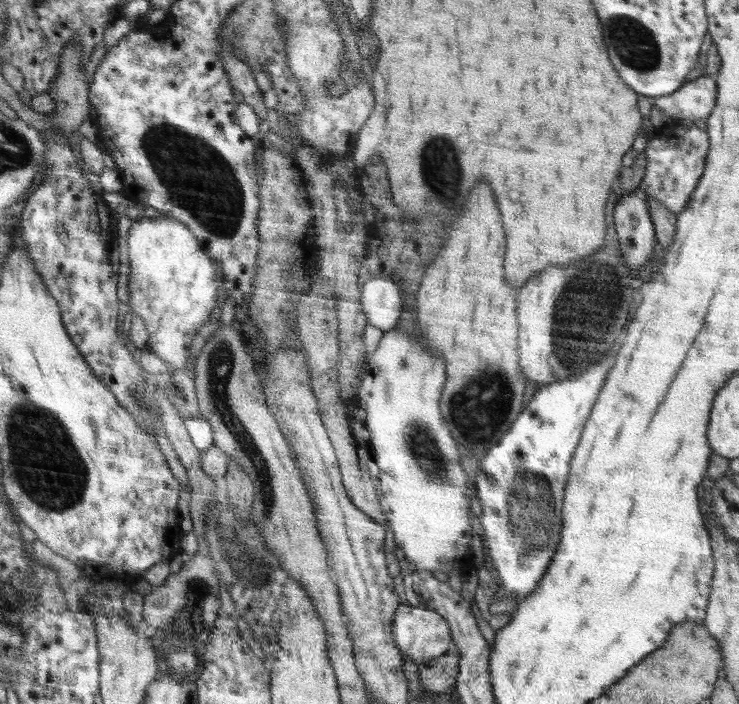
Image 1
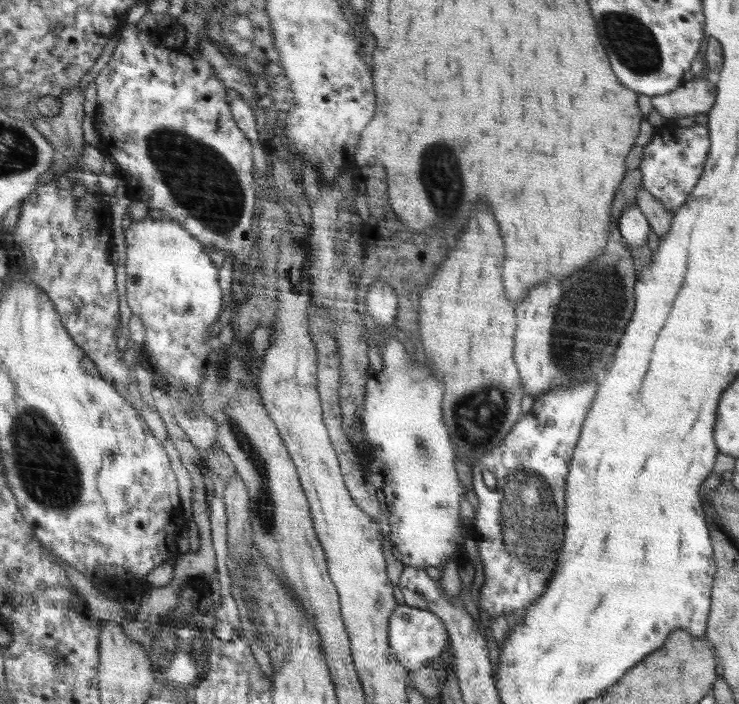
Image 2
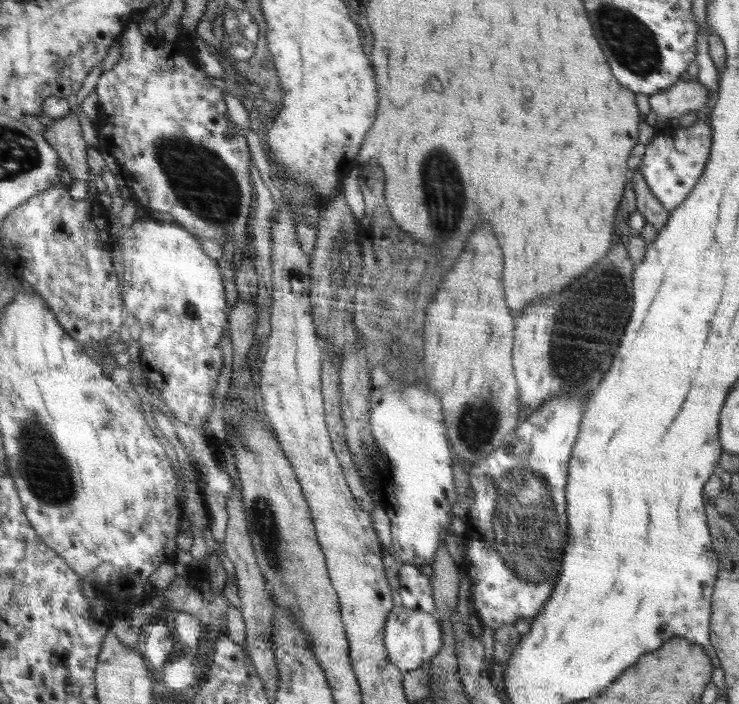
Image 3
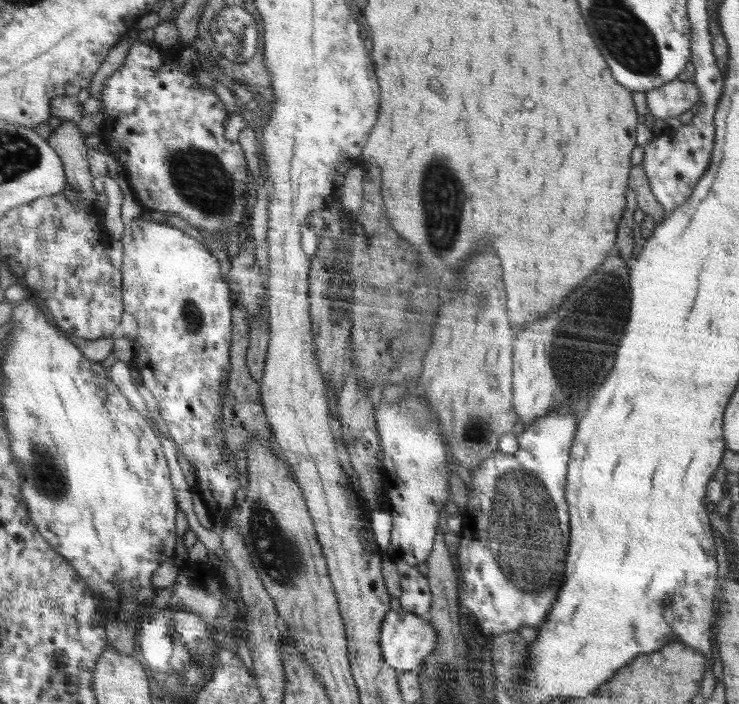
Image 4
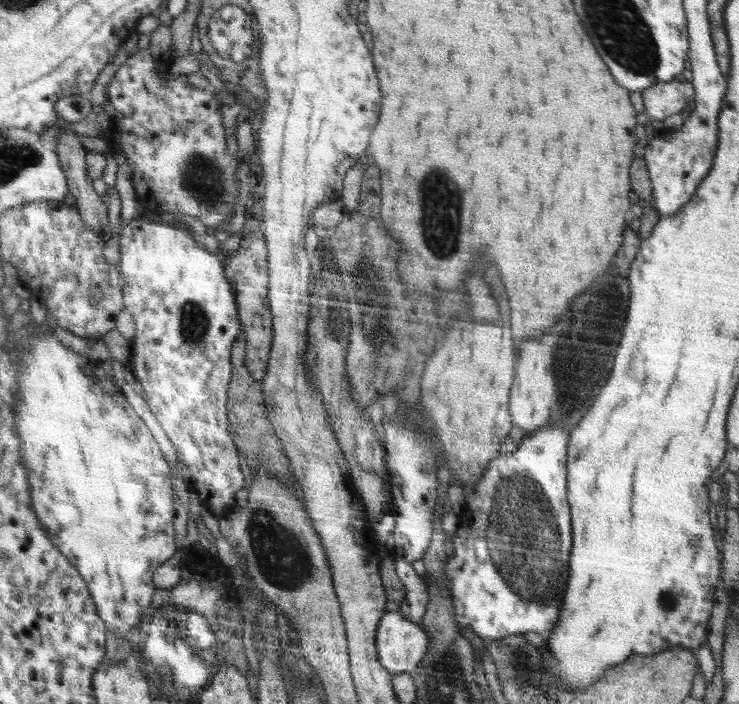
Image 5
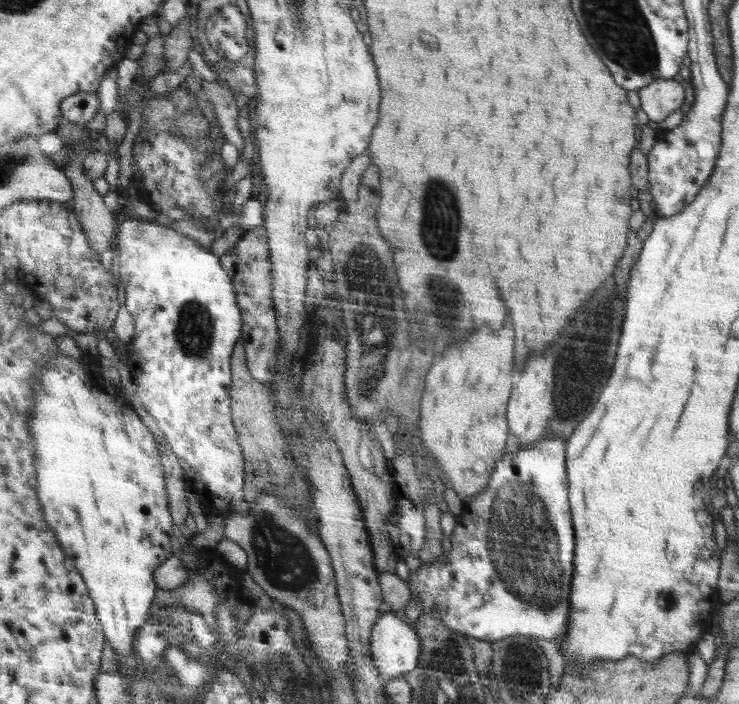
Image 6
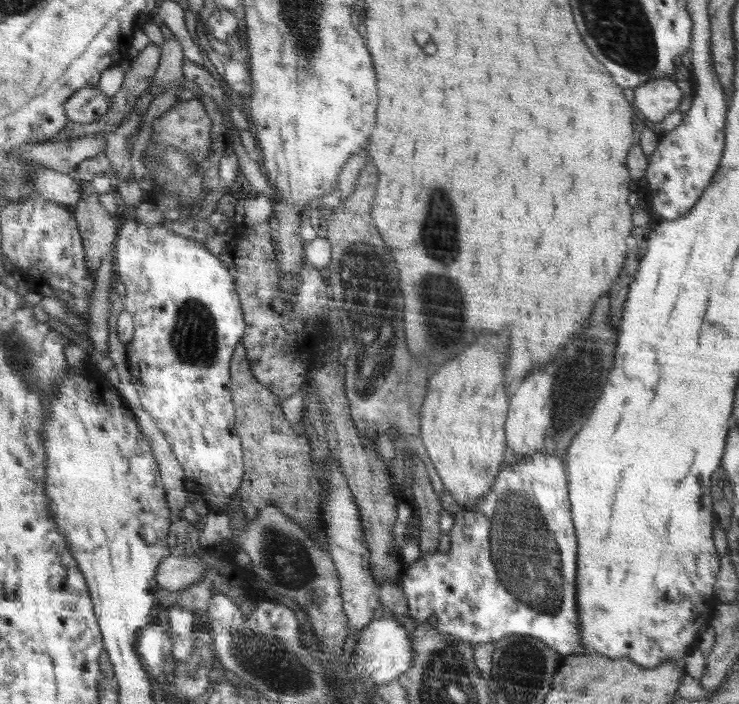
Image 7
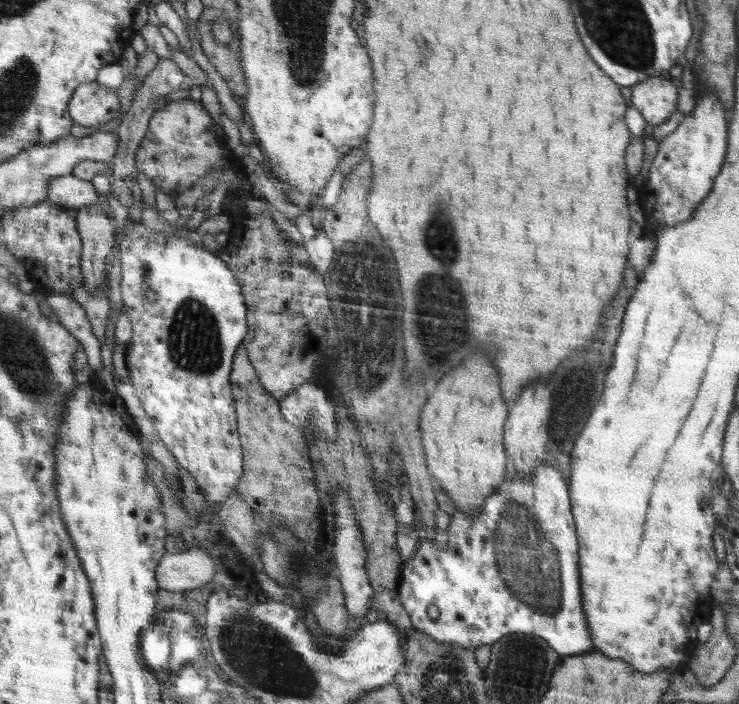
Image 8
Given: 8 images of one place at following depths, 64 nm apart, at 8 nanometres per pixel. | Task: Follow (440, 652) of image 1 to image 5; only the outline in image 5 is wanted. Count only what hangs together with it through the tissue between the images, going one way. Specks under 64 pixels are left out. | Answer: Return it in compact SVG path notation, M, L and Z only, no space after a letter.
M388 611L378 625L377 650L378 663L389 672L390 676L410 674L417 669L422 658L428 653L429 635L426 634L426 630L422 630L420 623L410 622L403 613Z

